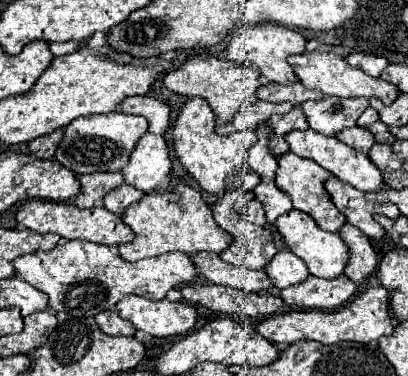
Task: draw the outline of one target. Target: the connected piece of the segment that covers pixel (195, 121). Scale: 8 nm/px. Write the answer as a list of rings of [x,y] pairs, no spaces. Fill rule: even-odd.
[[[194,97],[182,107],[172,127],[172,139],[174,139],[174,149],[180,163],[188,169],[188,173],[200,183],[200,187],[206,193],[222,195],[226,191],[240,189],[240,187],[254,191],[256,185],[260,183],[260,175],[256,175],[248,167],[248,149],[256,145],[256,133],[242,131],[232,135],[218,135],[216,115],[214,111],[210,111],[210,105],[206,99]]]

